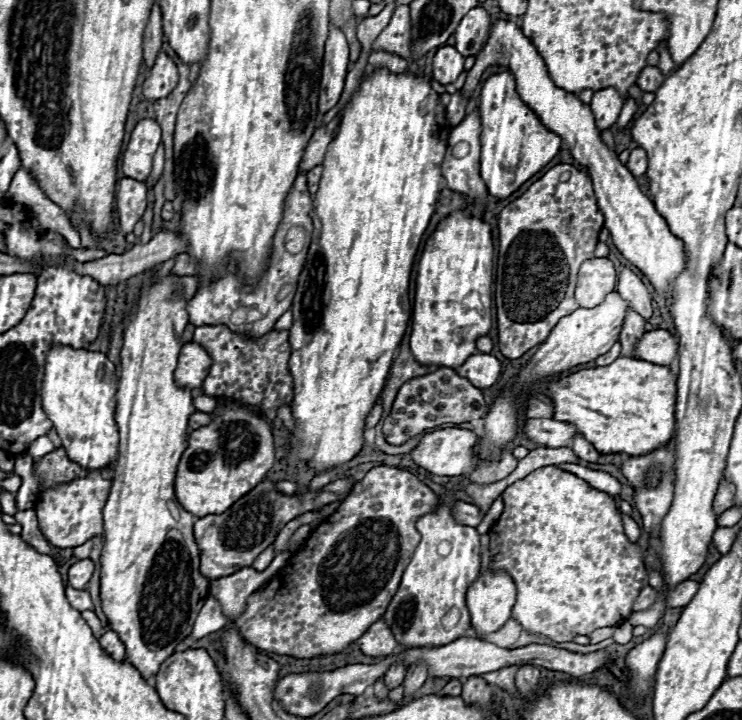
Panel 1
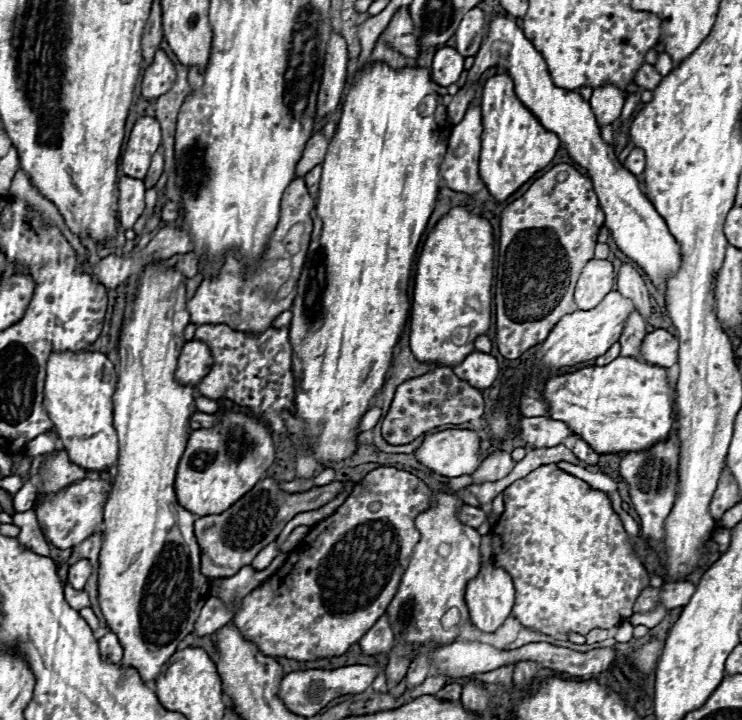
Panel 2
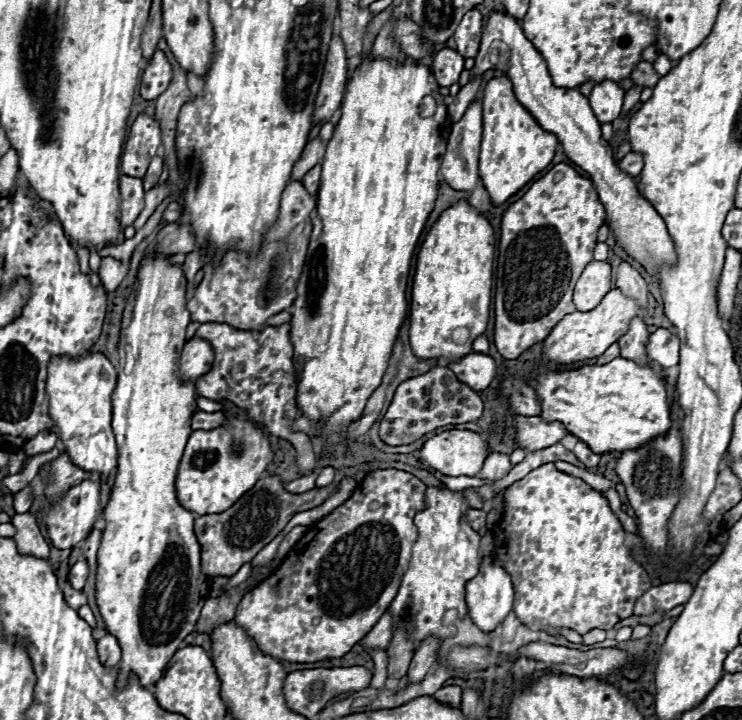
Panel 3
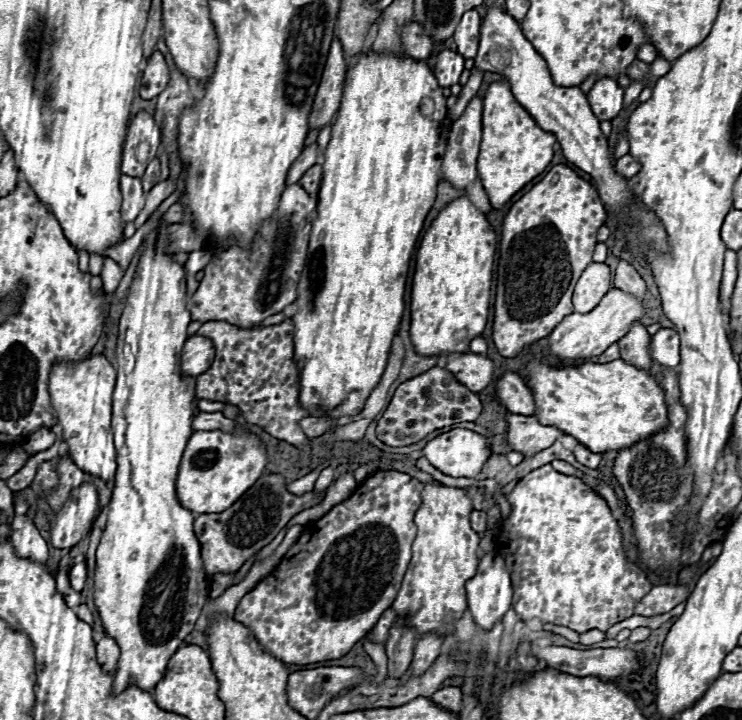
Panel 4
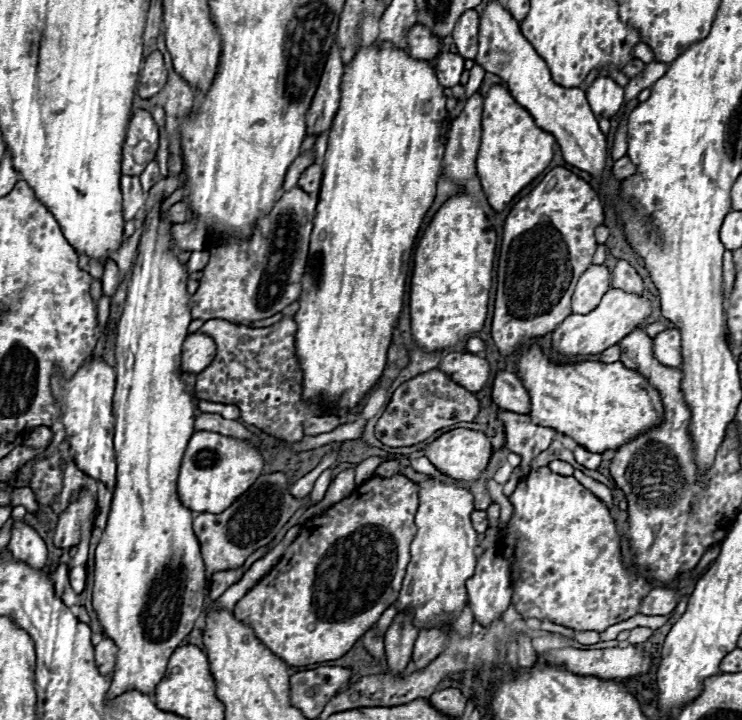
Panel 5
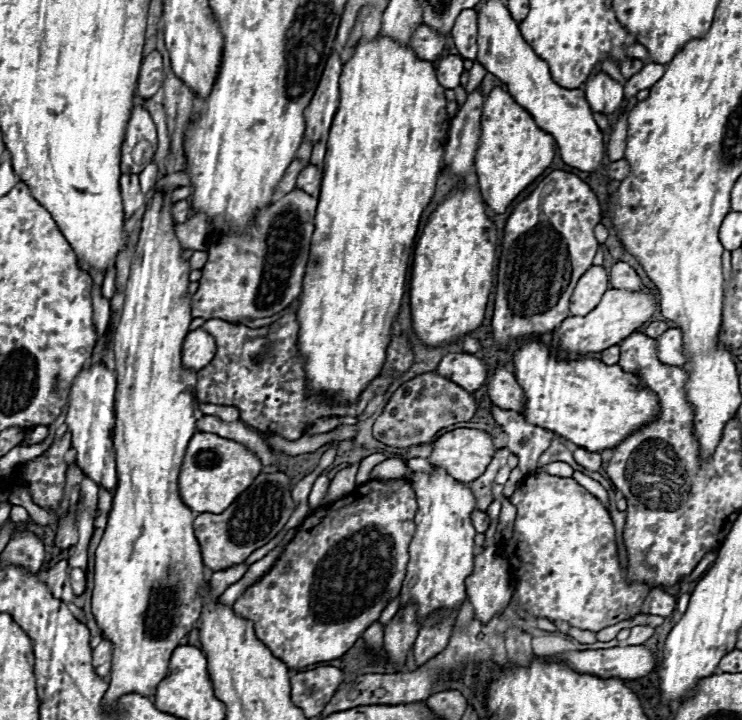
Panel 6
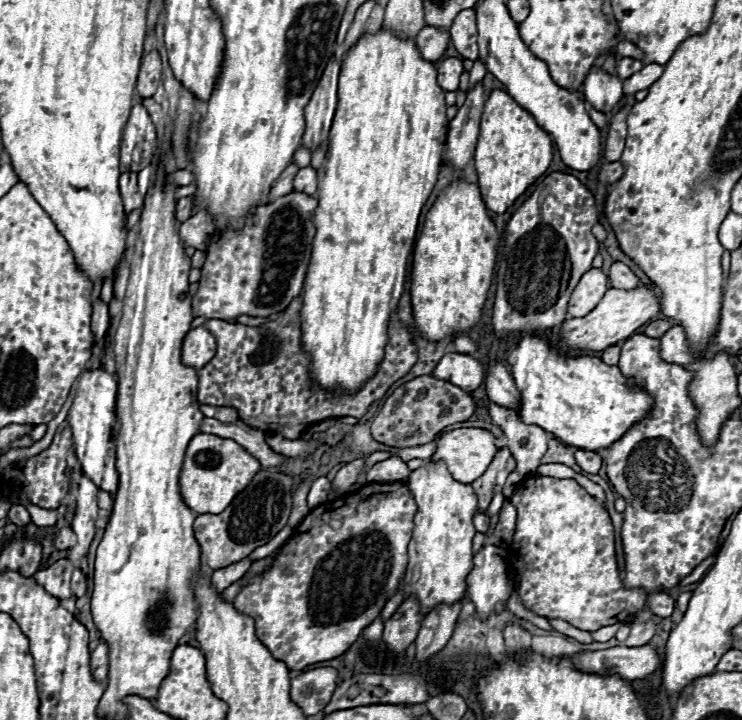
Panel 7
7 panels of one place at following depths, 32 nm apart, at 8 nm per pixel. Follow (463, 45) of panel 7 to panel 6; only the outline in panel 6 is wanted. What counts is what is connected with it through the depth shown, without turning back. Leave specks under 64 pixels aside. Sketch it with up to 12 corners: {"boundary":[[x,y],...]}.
{"boundary":[[464,10],[452,28],[460,56],[476,60],[476,10]]}

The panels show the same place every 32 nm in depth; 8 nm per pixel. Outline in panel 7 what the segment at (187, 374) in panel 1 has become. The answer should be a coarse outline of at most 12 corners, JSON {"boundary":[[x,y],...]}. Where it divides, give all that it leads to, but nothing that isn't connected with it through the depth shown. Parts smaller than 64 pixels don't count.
{"boundary":[[198,326],[186,334],[182,362],[200,370],[214,358],[216,338]]}

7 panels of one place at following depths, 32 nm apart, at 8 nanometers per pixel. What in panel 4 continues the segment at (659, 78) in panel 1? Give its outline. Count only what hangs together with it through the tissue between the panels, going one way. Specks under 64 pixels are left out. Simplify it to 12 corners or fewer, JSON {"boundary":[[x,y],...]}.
{"boundary":[[636,62],[628,68],[628,76],[638,82],[650,74],[650,64]]}

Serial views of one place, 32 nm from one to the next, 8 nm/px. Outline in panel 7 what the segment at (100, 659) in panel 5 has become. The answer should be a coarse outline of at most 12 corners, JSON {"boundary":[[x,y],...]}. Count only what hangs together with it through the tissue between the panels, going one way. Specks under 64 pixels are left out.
{"boundary":[[100,642],[90,656],[92,674],[108,678],[108,644]]}

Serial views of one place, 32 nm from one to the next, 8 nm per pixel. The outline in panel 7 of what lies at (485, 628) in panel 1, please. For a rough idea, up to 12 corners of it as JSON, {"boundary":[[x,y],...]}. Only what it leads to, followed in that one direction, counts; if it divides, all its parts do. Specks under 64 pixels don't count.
{"boundary":[[496,546],[474,556],[466,578],[476,616],[486,620],[512,592]]}

